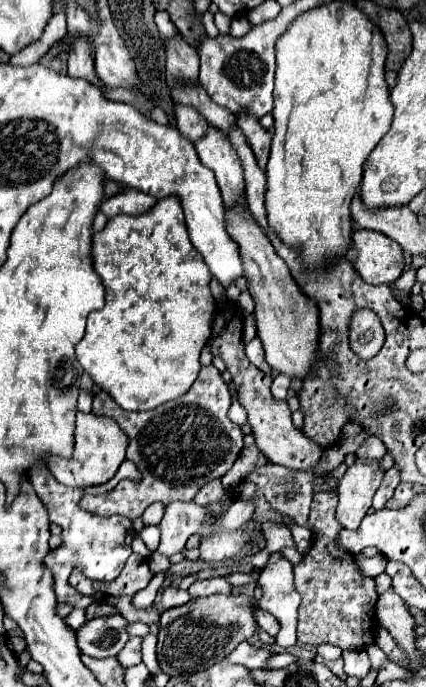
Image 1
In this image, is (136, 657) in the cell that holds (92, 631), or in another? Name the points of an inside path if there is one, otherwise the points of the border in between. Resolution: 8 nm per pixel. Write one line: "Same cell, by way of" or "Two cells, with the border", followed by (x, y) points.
Two cells, with the border (116, 656), (124, 648), (124, 645), (126, 645), (126, 643), (129, 641), (129, 637)

